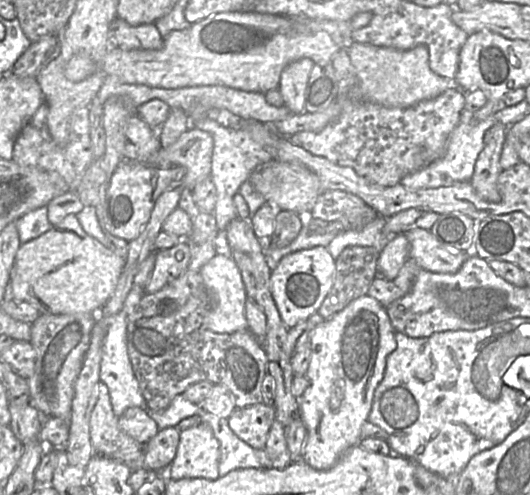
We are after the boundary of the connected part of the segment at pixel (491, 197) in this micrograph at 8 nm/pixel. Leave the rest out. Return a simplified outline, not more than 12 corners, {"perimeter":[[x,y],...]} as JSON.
{"perimeter":[[497,123],[475,163],[471,184],[488,202],[502,199],[497,181],[508,127]]}

